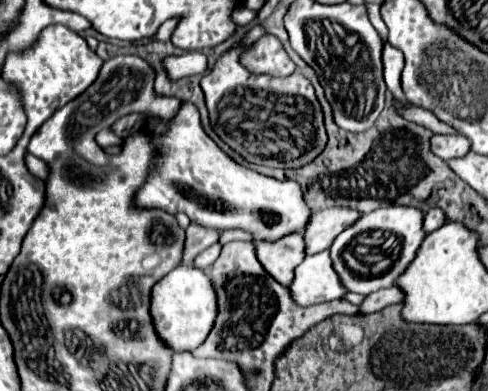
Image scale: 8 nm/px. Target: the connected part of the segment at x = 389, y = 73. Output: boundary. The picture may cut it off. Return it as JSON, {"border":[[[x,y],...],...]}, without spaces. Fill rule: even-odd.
{"border":[[[383,42],[382,64],[384,64],[386,88],[394,94],[394,98],[406,102],[406,98],[402,96],[402,88],[400,88],[400,72],[404,66],[404,56],[396,48],[392,48],[388,42]]]}

